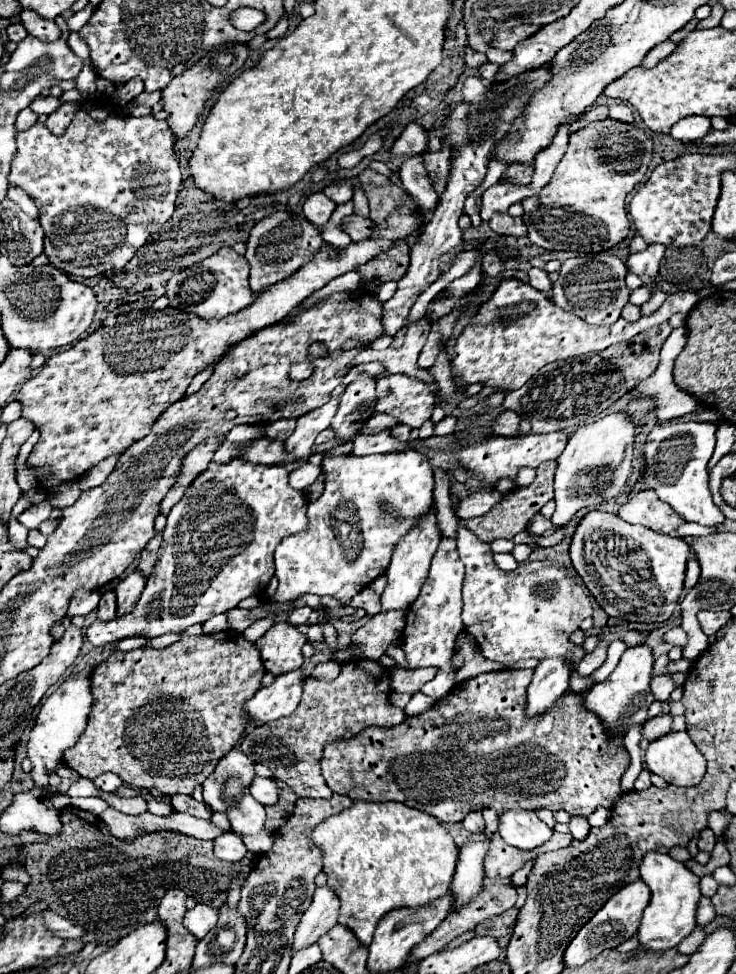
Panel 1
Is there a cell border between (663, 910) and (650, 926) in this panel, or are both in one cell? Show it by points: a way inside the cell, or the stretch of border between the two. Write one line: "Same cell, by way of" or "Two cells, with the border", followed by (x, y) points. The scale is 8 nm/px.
Same cell, by way of (655, 919)

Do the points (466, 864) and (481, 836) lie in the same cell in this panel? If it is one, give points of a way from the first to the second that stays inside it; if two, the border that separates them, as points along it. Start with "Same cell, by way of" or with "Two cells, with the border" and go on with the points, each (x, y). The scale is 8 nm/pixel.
Same cell, by way of (470, 841)

